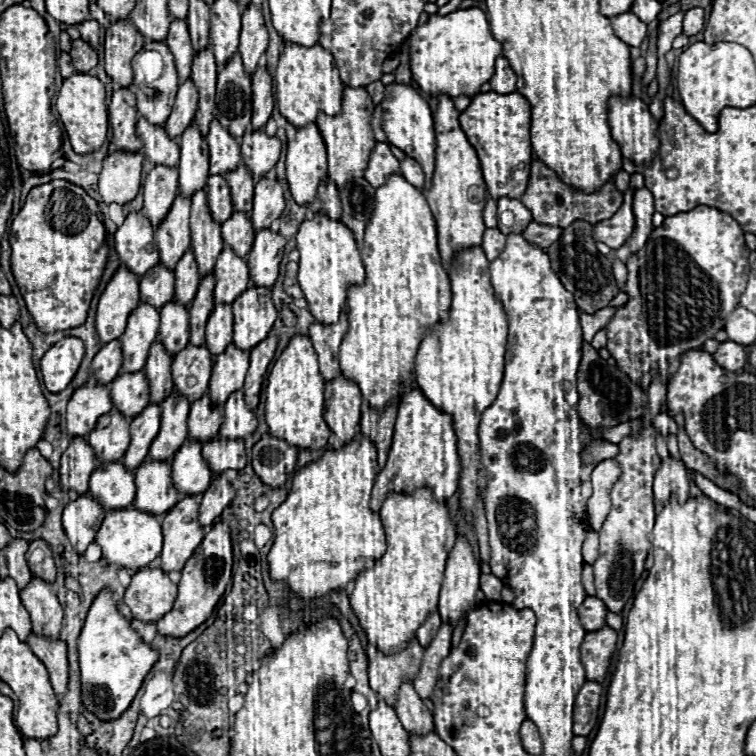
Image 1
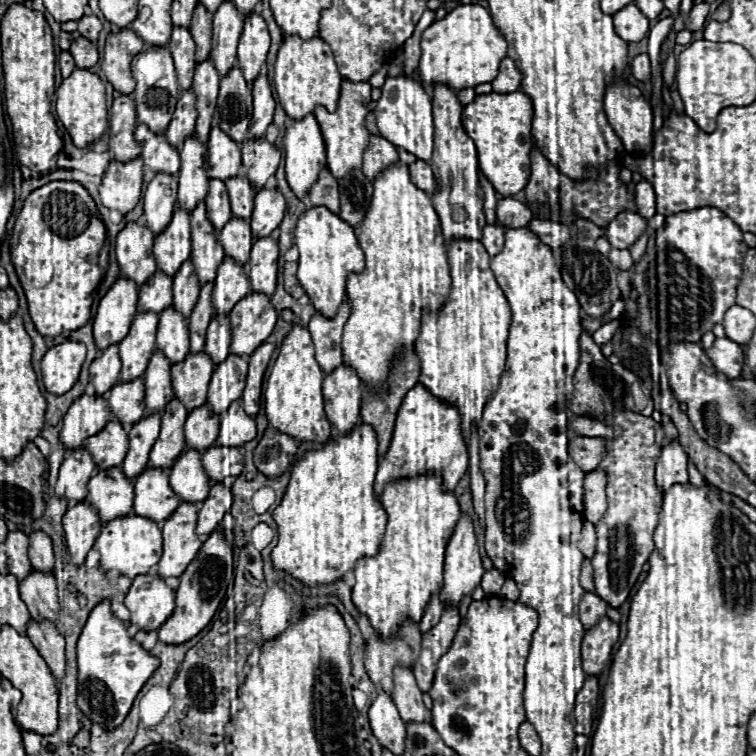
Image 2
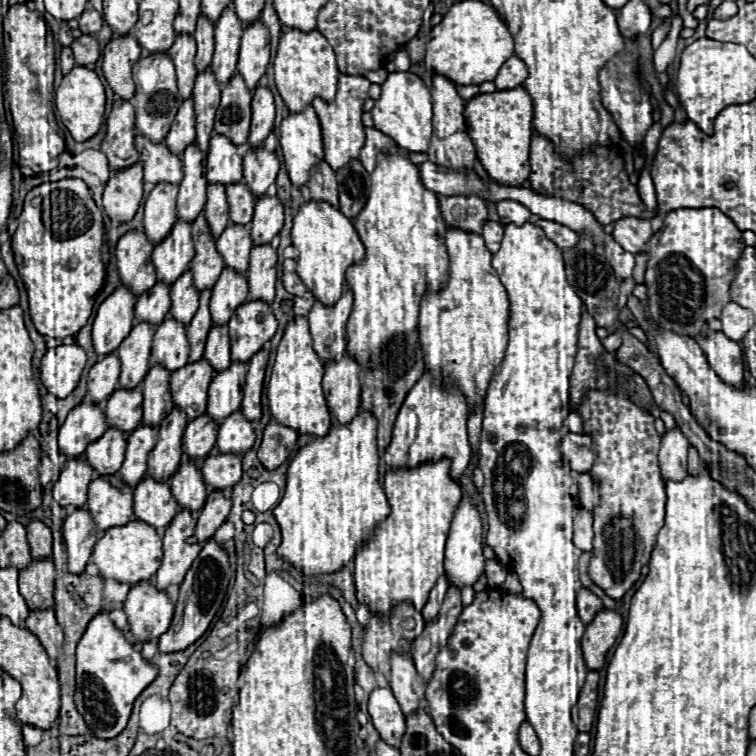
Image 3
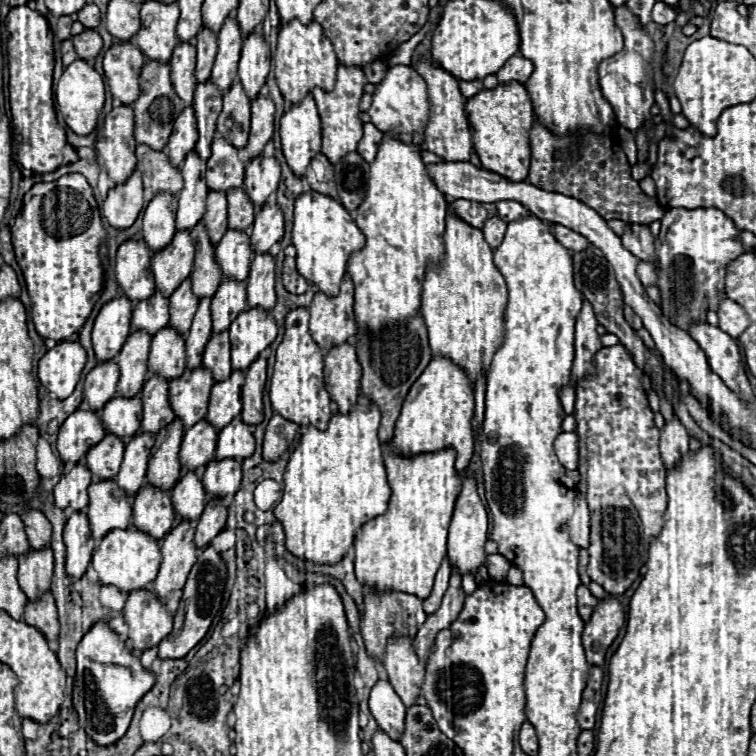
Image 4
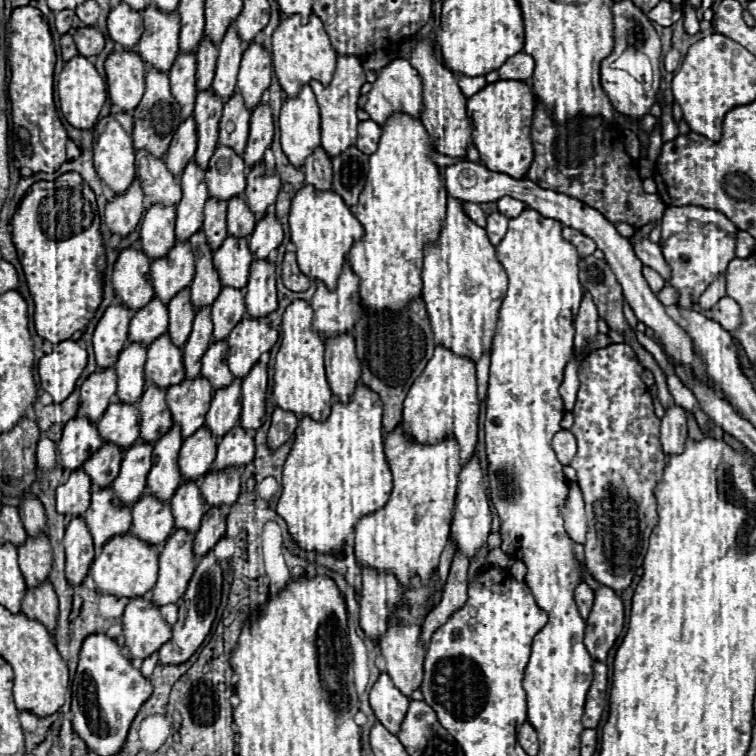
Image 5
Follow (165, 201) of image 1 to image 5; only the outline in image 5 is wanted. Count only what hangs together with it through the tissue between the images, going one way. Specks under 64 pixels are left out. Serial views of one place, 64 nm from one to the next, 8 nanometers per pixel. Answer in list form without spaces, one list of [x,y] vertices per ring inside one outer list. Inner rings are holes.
[[[152,206],[140,226],[140,244],[144,254],[150,260],[164,258],[170,248],[176,244],[174,236],[174,224],[176,224],[176,208],[164,208],[164,206]]]

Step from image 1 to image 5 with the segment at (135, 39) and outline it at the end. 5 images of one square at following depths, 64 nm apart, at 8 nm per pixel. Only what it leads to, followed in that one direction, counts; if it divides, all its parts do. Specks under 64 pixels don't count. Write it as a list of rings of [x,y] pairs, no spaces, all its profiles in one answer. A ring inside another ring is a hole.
[[[112,52],[104,66],[112,104],[130,114],[144,94],[146,64],[136,52]]]

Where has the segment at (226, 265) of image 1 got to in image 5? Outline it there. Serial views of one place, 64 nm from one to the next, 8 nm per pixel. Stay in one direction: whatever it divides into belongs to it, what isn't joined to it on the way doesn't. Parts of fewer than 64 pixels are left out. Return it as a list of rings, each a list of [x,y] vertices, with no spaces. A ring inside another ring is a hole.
[[[222,288],[220,296],[212,304],[212,322],[214,322],[214,342],[220,342],[230,334],[230,330],[244,318],[246,304],[244,292],[236,288]]]

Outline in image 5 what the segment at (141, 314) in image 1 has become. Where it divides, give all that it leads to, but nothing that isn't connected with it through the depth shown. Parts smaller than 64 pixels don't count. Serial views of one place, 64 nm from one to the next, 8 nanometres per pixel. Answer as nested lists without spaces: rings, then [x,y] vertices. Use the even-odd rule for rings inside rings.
[[[130,344],[124,348],[116,362],[118,374],[118,392],[116,398],[122,404],[134,404],[142,396],[144,390],[144,362],[146,362],[146,346]]]

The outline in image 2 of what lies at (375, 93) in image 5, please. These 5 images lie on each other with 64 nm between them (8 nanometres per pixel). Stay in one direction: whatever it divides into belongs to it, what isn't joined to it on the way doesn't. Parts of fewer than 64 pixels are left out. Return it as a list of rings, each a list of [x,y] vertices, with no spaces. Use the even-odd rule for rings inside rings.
[[[394,76],[386,78],[382,86],[382,98],[378,100],[376,108],[376,124],[380,134],[390,140],[394,146],[408,150],[410,154],[416,154],[420,160],[430,162],[432,156],[432,104],[430,96],[422,88],[422,84],[408,76]]]

